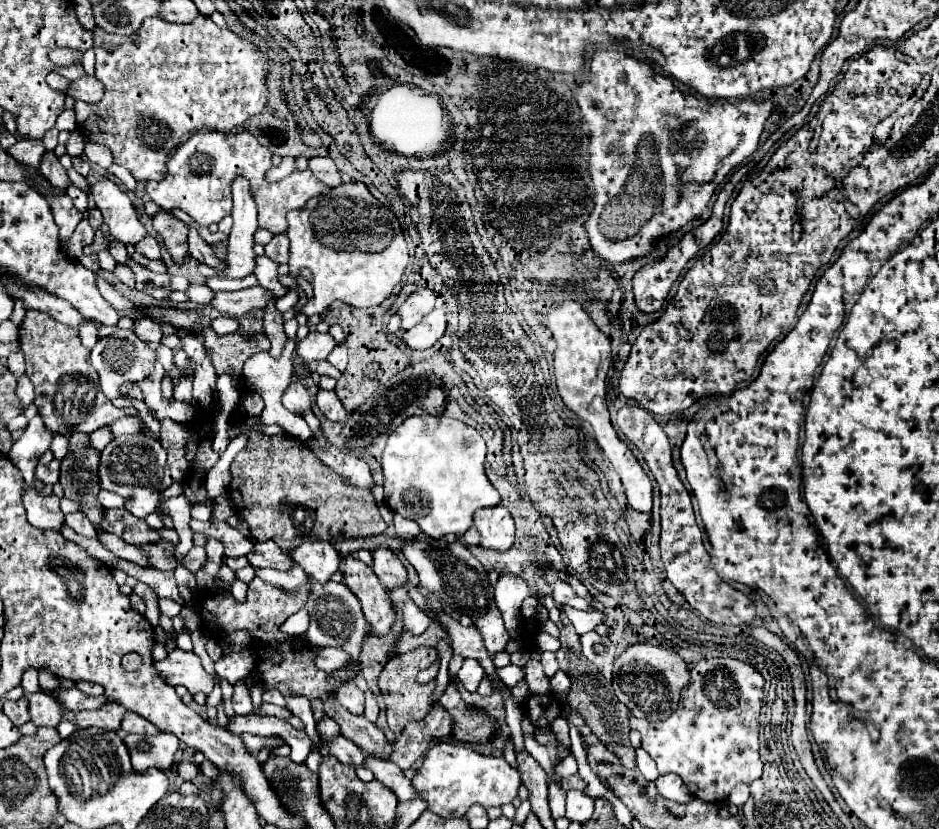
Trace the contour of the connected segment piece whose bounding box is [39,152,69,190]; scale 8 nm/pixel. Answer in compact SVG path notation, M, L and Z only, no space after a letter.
M45 152L43 158L41 158L41 174L53 184L53 186L59 186L59 188L67 188L69 184L69 178L67 178L67 172L65 168L59 164L59 158L53 154L53 152Z

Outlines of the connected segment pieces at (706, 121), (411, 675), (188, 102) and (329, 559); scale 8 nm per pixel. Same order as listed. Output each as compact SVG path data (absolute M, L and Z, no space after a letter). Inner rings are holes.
M597 50L593 60L591 60L591 80L581 84L573 94L575 94L577 102L579 102L579 108L581 108L581 114L583 114L583 122L587 122L587 126L583 130L593 136L589 152L595 158L593 160L593 170L591 170L593 186L595 186L595 208L593 208L593 214L589 216L589 220L587 220L587 234L589 234L589 242L591 242L591 248L595 250L595 254L605 258L605 260L609 260L611 264L619 264L619 262L625 262L625 260L649 254L651 252L651 242L657 240L661 234L677 232L687 222L699 218L707 210L707 204L709 204L715 188L725 180L725 174L731 168L742 165L757 150L763 124L765 124L765 120L767 120L767 116L771 114L771 108L773 108L771 102L753 102L753 100L741 100L741 102L721 102L721 100L717 100L717 102L707 102L707 100L699 100L697 96L685 96L685 94L681 94L673 86L673 82L669 78L655 76L652 68L637 62L637 60L633 60L633 58L629 58L629 56L625 56L623 52L617 52L617 50L613 50L613 52ZM657 156L662 176L657 176Z
M421 646L421 648L415 648L413 652L391 656L389 662L385 664L385 668L383 668L381 676L379 676L379 688L381 688L383 696L385 696L387 724L389 724L389 728L391 728L393 734L399 736L409 722L421 720L433 708L435 680L431 680L429 684L417 684L415 678L417 678L417 672L429 668L435 662L437 662L437 650L429 648L429 646Z
M199 16L193 24L171 24L167 20L161 18L147 18L143 22L143 26L137 30L139 34L139 44L133 44L129 36L115 36L109 34L101 28L95 28L95 54L97 54L97 64L95 64L95 78L101 80L105 84L105 96L101 102L97 104L85 104L85 102L75 102L75 114L77 114L77 124L81 128L81 132L87 136L87 140L91 142L99 142L105 144L107 148L111 148L113 156L115 156L115 164L127 168L137 180L165 180L167 176L167 160L171 156L171 152L183 142L183 138L187 134L191 134L193 130L203 130L203 128L211 128L217 130L221 134L235 134L237 128L241 128L241 124L245 124L245 120L257 116L261 110L265 110L267 106L267 98L269 98L269 86L267 86L267 76L271 72L271 68L275 66L275 62L267 56L265 50L257 48L251 40L245 40L237 34L233 34L231 30L221 30L217 28L207 16Z
M325 540L305 542L291 552L295 564L299 564L311 578L325 584L331 580L333 572L339 568L341 554L333 544L325 544Z

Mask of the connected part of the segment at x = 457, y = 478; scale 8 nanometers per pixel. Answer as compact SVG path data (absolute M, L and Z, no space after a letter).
M409 416L389 436L383 450L385 502L387 506L419 524L421 532L431 538L447 534L463 536L473 524L473 512L501 502L495 486L489 482L485 468L485 440L461 420L449 416Z

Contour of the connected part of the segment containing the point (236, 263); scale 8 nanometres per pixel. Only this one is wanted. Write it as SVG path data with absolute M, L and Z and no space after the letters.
M237 178L233 182L233 230L227 240L227 256L223 270L201 266L199 272L205 278L247 278L255 270L253 234L257 226L257 208L249 192L249 182Z

